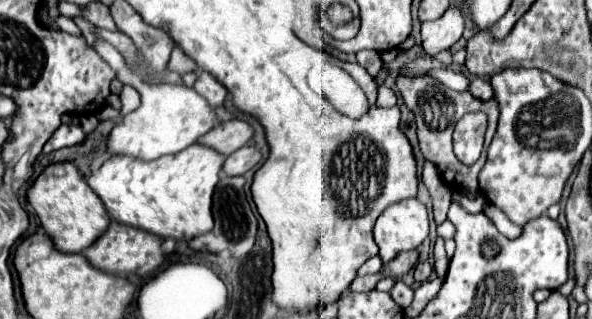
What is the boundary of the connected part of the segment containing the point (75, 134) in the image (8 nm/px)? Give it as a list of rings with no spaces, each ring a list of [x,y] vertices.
[[[63,124],[57,128],[57,132],[49,138],[49,142],[43,146],[43,152],[49,154],[53,150],[65,148],[65,146],[75,146],[81,144],[85,140],[85,132],[81,128],[81,124]]]

